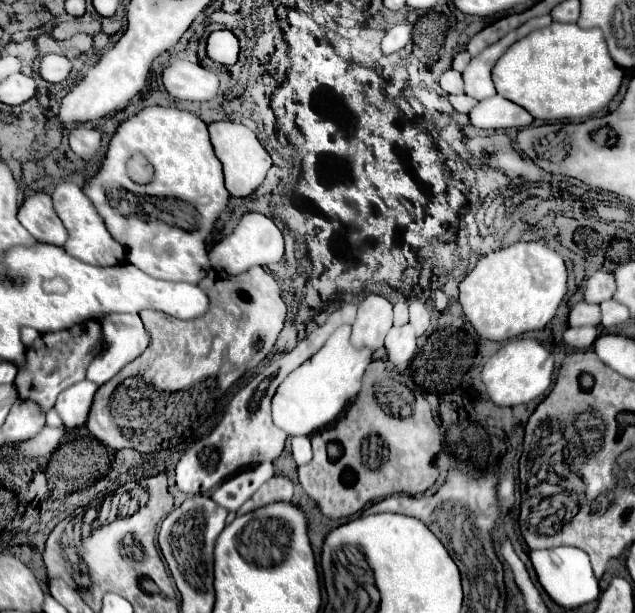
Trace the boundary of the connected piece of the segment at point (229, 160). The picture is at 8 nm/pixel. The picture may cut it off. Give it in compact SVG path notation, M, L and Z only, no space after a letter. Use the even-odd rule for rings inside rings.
M212 122L208 126L208 130L210 130L210 140L216 150L216 156L220 158L220 162L224 166L224 178L226 178L228 192L236 198L246 198L246 196L254 194L256 188L266 178L266 172L270 168L268 162L272 162L270 154L262 146L258 146L258 150L254 150L246 156L246 138L256 138L256 134L250 128L246 128L244 124L236 124L236 122Z

